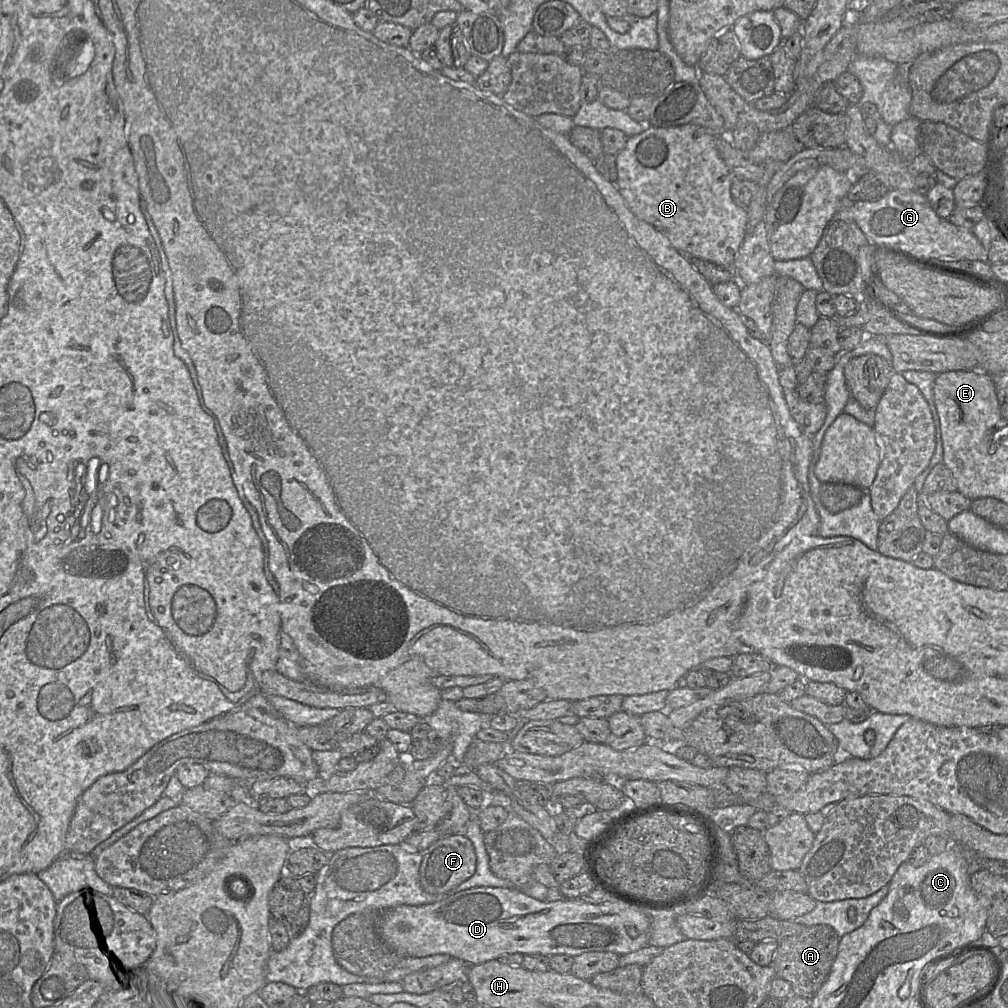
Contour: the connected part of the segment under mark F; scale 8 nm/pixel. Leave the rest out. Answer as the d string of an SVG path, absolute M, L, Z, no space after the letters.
M462 833L440 837L422 852L420 884L427 893L444 896L473 876L476 864L477 857L473 844Z

